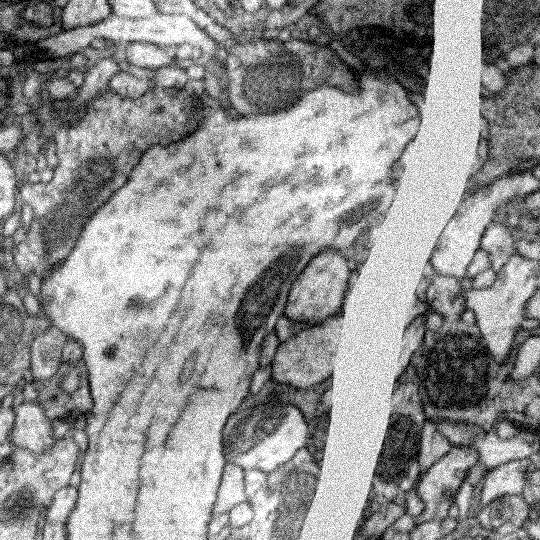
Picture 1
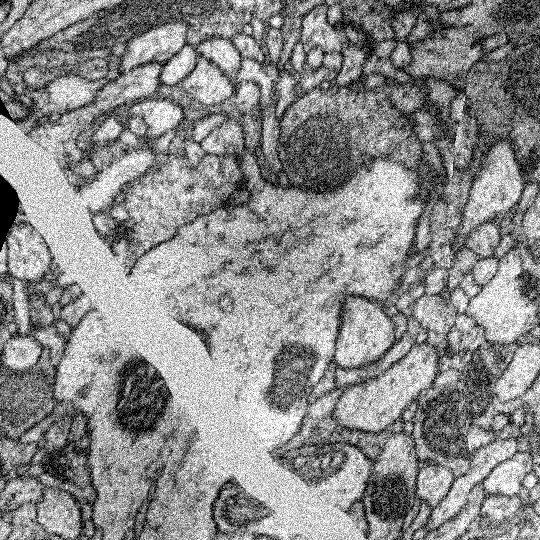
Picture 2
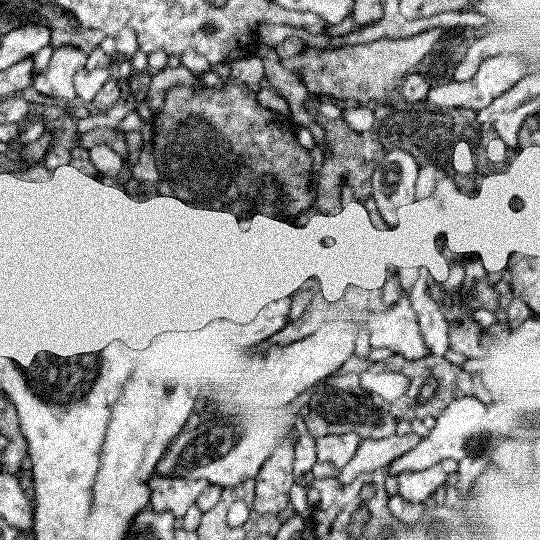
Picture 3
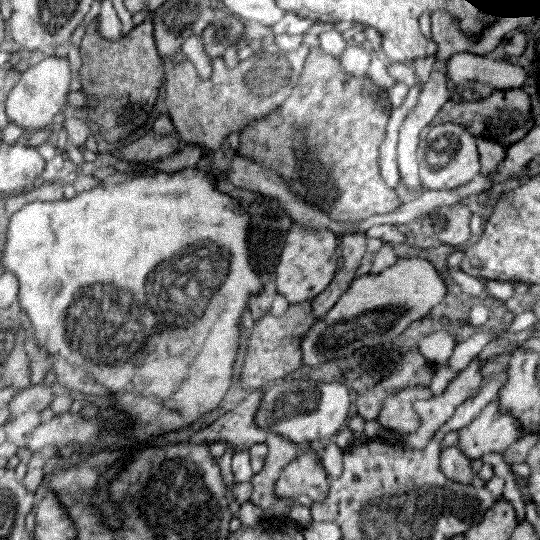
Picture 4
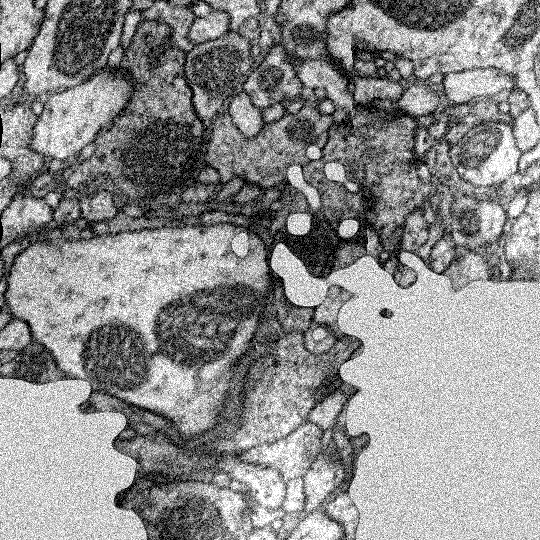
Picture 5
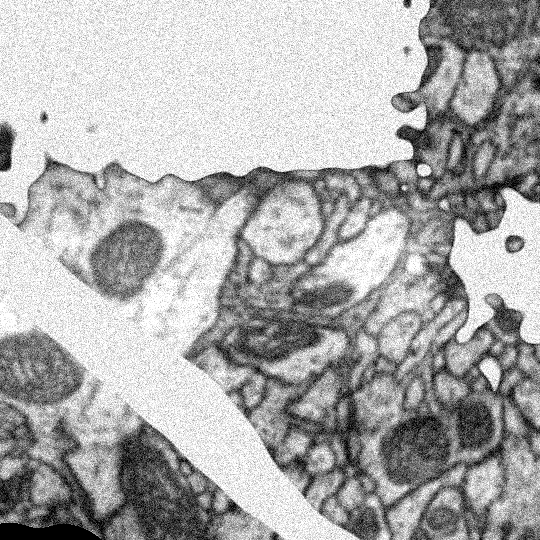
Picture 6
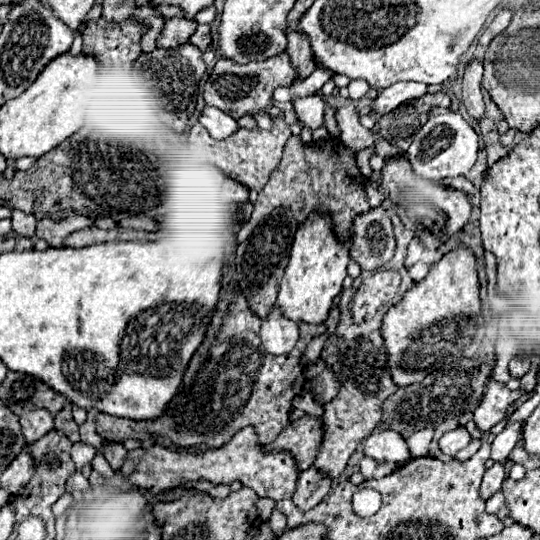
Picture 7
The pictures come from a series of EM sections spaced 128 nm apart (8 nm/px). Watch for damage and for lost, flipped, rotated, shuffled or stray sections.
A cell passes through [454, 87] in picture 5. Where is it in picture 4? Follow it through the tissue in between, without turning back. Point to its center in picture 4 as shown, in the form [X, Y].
[494, 74]

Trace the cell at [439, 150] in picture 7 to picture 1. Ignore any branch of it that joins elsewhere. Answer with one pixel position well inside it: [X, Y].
[459, 241]

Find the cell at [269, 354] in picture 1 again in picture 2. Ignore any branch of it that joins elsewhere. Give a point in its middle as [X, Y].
[328, 383]

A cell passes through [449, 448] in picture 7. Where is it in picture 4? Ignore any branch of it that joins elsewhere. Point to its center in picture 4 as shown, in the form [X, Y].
[398, 414]

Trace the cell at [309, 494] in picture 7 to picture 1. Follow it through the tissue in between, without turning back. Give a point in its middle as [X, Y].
[253, 481]

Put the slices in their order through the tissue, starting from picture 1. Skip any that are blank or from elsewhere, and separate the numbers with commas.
1, 2, 3, 6, 4, 5, 7

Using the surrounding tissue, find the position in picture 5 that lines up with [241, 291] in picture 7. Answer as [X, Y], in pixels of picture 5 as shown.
[273, 285]

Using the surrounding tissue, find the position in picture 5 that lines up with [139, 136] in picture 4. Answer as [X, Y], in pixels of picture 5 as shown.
[167, 181]

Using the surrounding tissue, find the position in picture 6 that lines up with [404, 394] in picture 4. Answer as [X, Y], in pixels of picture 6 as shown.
[407, 316]

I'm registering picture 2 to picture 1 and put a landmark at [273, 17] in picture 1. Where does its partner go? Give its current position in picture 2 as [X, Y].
[323, 68]

